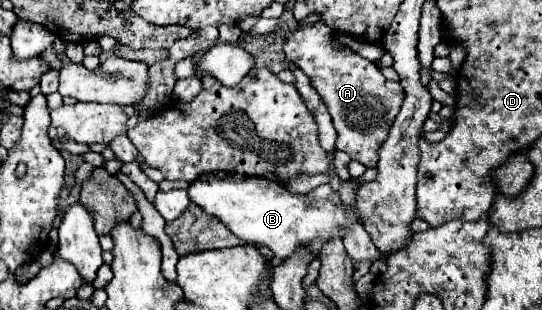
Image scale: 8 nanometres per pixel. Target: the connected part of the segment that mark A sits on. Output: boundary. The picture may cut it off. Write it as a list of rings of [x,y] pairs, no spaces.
[[[323,22],[299,24],[297,30],[285,40],[283,50],[285,56],[311,78],[315,90],[327,104],[337,130],[335,146],[347,152],[351,160],[357,160],[367,168],[375,168],[377,150],[389,134],[389,128],[403,104],[405,92],[399,80],[387,80],[371,60],[347,46],[337,48],[333,40],[335,36]]]

